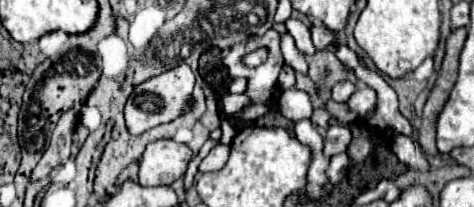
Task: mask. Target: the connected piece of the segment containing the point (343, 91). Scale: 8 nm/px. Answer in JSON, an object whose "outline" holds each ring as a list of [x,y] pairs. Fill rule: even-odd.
{"outline":[[[340,81],[332,87],[332,99],[334,101],[348,101],[348,97],[356,91],[356,85],[350,81]]]}

